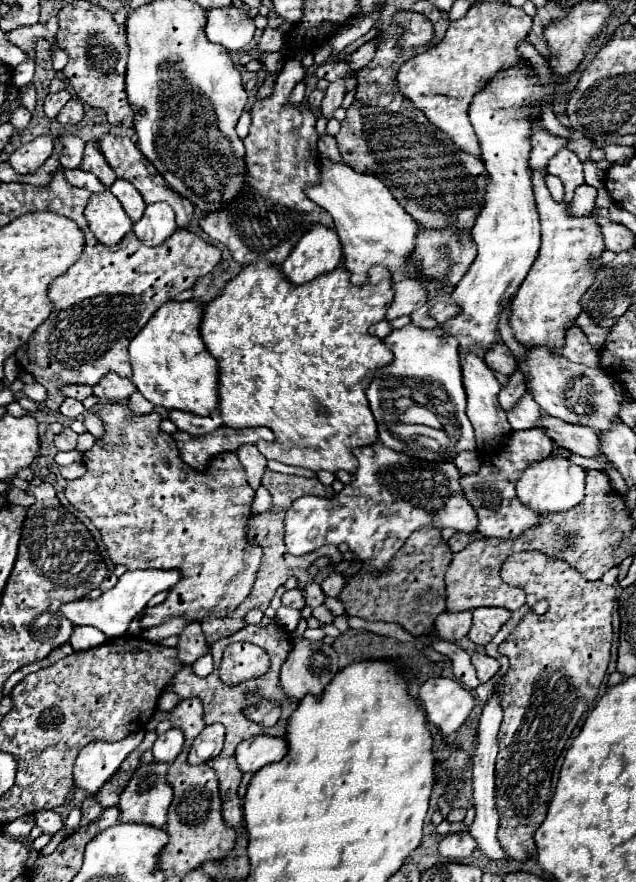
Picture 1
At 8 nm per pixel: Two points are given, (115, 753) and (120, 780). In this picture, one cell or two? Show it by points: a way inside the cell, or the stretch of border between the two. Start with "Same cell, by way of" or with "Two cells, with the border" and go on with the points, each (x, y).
Two cells, with the border (97, 795), (113, 779), (114, 774), (125, 763), (126, 758), (140, 746), (145, 733)

